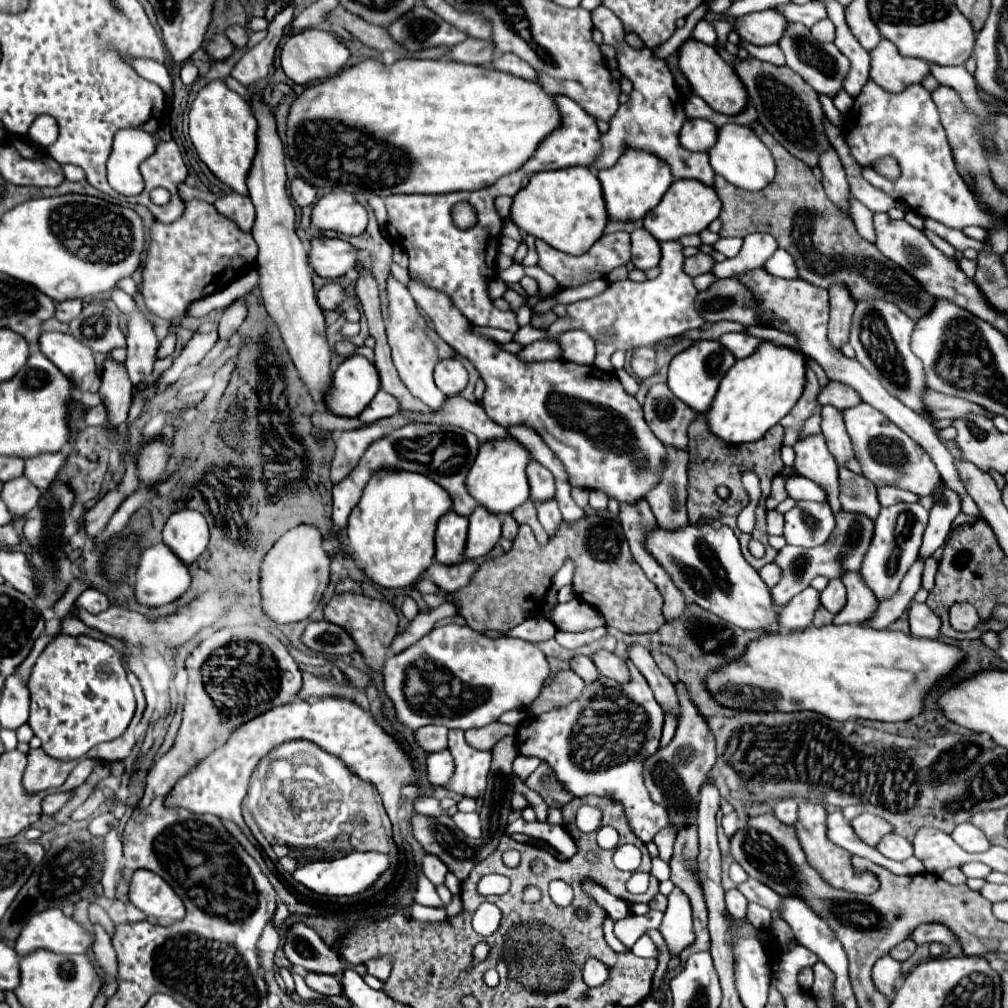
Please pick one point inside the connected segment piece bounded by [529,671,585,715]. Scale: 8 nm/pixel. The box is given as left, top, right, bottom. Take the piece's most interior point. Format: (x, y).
(566, 686)

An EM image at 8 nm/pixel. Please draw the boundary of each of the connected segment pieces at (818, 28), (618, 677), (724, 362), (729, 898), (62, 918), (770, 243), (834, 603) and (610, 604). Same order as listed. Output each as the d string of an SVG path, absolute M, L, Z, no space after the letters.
M821 19L819 23L815 23L811 27L811 33L817 41L825 41L825 43L835 41L835 25L831 23L831 19Z
M599 651L597 655L593 655L593 663L595 663L595 667L599 669L601 675L615 679L617 683L627 683L627 679L631 679L625 661L621 657L613 655L613 653Z
M697 341L689 349L677 353L673 357L673 361L669 365L667 385L673 391L673 395L677 399L681 399L683 403L687 403L693 411L705 413L711 409L719 383L725 377L725 373L731 369L733 363L735 363L735 357L725 347L721 347L717 341Z
M739 889L725 891L725 903L727 903L727 911L731 911L733 917L745 917L747 899L743 897L743 893Z
M41 911L27 921L21 935L15 941L19 957L31 951L53 951L53 953L85 953L93 943L93 937L71 917L59 911Z
M761 233L747 235L739 255L735 259L725 259L721 263L715 263L713 275L737 277L753 269L763 269L767 259L771 259L775 251L777 251L777 243L771 235L761 235Z
M831 579L827 589L821 591L821 605L831 613L841 611L841 607L845 605L845 587L841 579Z
M589 515L577 523L563 523L555 539L547 545L539 545L531 527L521 525L511 551L485 561L471 583L449 593L447 599L459 605L459 615L465 617L471 629L509 631L543 609L549 581L559 571L565 557L575 559L573 585L577 597L603 613L607 625L617 627L623 633L655 633L665 623L661 613L663 597L655 583L647 579L639 563L635 563L621 523L599 515Z

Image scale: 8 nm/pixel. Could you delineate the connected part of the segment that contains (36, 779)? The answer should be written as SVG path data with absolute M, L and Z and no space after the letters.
M41 747L29 751L29 765L25 769L25 789L29 793L45 791L51 787L61 787L67 779L67 773L73 769L73 763L59 763L59 759L51 759Z

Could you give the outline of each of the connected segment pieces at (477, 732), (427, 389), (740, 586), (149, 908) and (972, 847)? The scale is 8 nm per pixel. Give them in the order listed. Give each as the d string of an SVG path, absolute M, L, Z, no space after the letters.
M499 721L491 723L487 727L465 731L467 743L475 749L493 749L493 745L507 735L515 735L515 725L505 725L505 723L499 723Z
M393 281L387 283L387 293L389 293L389 323L387 323L387 337L389 337L389 347L393 353L393 365L397 367L397 373L401 377L401 381L405 383L405 387L411 391L413 397L421 399L425 405L429 407L441 407L441 403L445 401L445 395L437 389L437 385L433 383L433 367L443 360L454 357L454 350L441 339L439 336L428 336L427 331L421 330L419 325L415 325L415 319L409 317L417 317L415 311L407 311L407 307L415 307L411 295L407 295L405 299L399 297L399 289L393 289Z
M701 521L683 527L683 531L663 531L657 527L647 537L645 547L655 559L659 559L659 563L663 563L689 603L695 603L747 631L757 629L765 633L769 627L777 625L779 607L775 607L771 591L759 573L741 555L739 541L727 525L719 521Z
M139 869L133 873L129 899L147 917L157 917L157 919L165 917L173 921L185 917L185 905L179 899L179 895L159 875L147 869Z
M961 823L959 827L955 827L955 831L951 833L951 837L953 837L953 841L959 847L963 847L969 853L981 853L981 851L987 851L991 847L991 843L983 835L983 831L979 831L971 823Z

